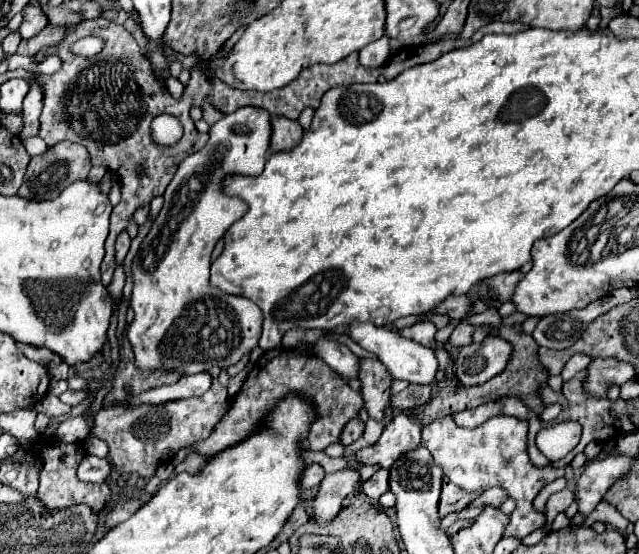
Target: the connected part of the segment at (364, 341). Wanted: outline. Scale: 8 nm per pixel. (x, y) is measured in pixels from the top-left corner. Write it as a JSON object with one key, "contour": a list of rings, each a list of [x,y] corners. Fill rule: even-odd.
{"contour":[[[354,321],[354,325],[348,325],[346,335],[358,343],[362,349],[374,353],[388,369],[388,373],[392,375],[392,379],[404,379],[408,383],[416,383],[416,385],[424,385],[430,383],[434,385],[434,375],[438,371],[438,363],[436,363],[436,355],[434,349],[428,349],[416,341],[404,339],[400,337],[400,333],[388,329],[388,327],[376,327],[376,325],[362,325],[362,321]]]}

